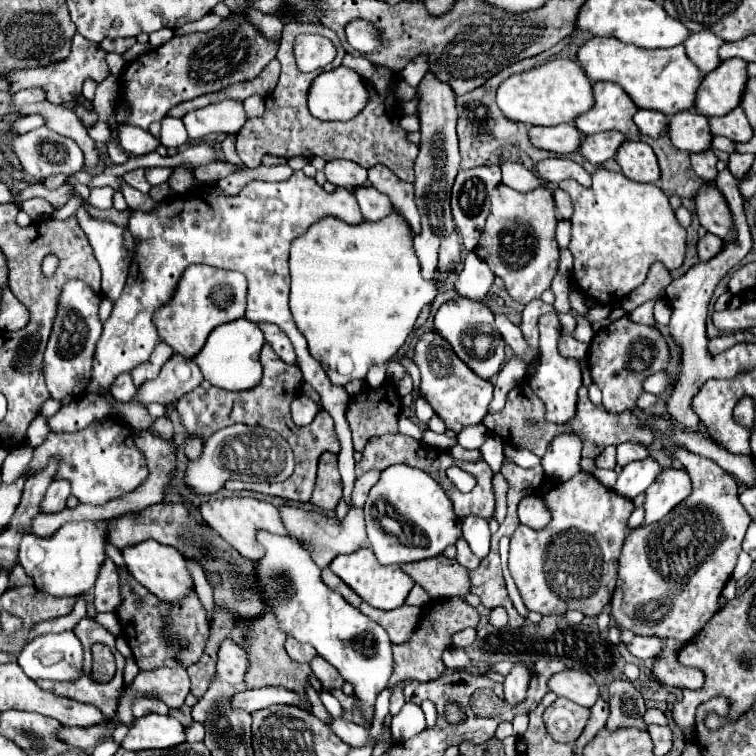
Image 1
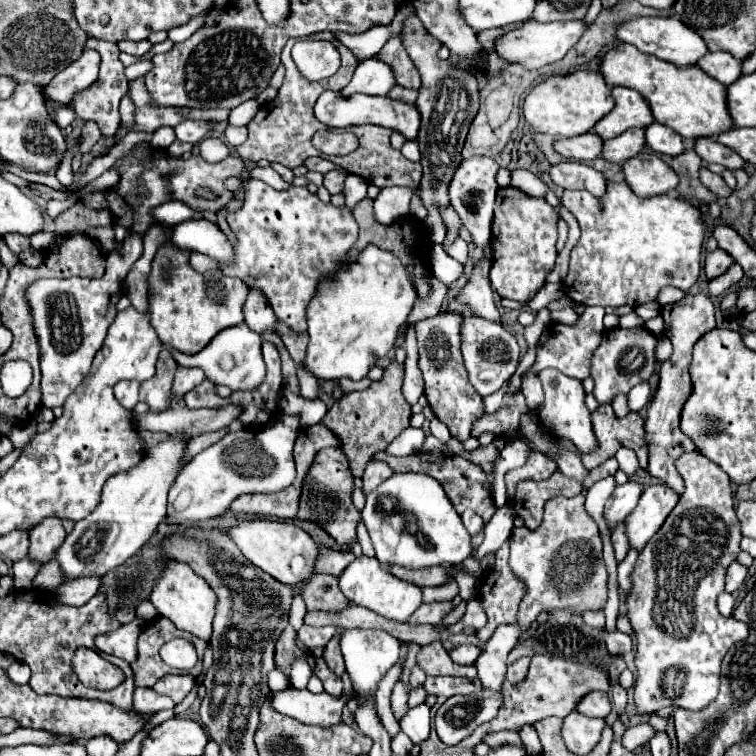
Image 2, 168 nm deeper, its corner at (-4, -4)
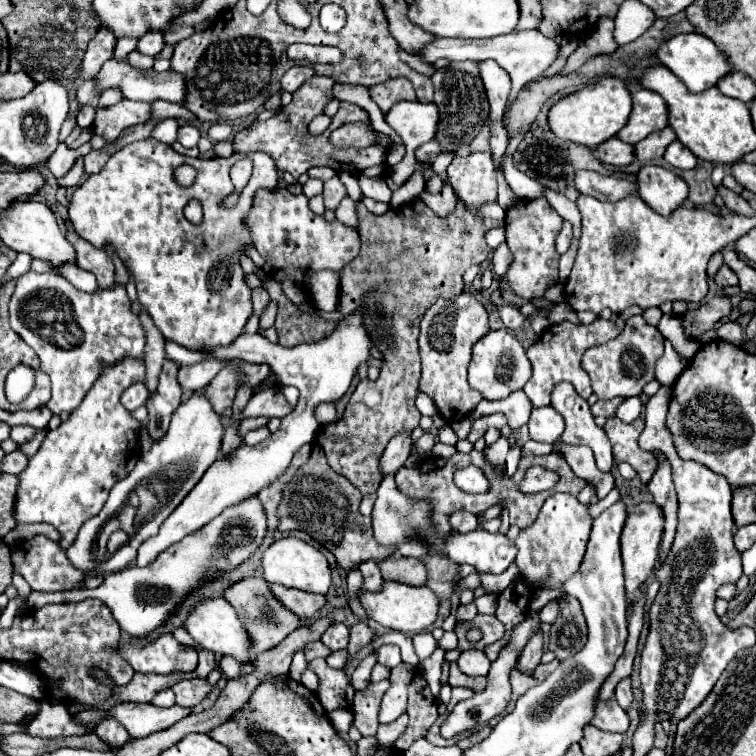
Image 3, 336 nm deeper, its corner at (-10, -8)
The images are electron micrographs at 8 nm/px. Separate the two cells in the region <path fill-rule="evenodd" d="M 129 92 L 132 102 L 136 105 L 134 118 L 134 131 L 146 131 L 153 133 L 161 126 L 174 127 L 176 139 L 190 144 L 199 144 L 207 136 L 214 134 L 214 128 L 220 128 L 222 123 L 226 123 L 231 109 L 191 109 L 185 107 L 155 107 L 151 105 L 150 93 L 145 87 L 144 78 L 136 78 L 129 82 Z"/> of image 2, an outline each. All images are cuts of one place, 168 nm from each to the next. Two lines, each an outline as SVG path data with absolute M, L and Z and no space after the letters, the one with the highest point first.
M144 78L129 82L132 102L136 105L134 131L153 133L161 126L176 127L185 119L206 120L219 124L226 123L231 109L191 109L185 107L155 107L151 105L150 93L145 87Z
M185 119L174 127L176 139L190 144L199 144L207 136L214 134L214 128L220 128L221 124L206 120Z

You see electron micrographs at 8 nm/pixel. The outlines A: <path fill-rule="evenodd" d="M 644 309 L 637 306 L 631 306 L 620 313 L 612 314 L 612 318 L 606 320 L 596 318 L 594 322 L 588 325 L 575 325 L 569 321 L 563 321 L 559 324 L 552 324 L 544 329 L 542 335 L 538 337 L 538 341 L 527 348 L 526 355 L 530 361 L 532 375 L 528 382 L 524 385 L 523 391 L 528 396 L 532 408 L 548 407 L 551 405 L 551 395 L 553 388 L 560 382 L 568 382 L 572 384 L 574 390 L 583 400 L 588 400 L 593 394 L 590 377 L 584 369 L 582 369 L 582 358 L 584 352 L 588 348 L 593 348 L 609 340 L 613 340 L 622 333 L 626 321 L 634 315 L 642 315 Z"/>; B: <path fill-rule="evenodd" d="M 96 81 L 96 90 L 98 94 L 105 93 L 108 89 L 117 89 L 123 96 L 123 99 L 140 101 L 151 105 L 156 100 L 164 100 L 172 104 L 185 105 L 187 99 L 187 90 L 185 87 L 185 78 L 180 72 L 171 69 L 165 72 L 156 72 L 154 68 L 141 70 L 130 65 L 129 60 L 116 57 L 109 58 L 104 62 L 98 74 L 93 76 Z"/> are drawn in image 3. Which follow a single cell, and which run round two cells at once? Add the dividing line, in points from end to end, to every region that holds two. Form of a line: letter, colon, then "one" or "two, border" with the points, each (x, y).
A: one
B: one

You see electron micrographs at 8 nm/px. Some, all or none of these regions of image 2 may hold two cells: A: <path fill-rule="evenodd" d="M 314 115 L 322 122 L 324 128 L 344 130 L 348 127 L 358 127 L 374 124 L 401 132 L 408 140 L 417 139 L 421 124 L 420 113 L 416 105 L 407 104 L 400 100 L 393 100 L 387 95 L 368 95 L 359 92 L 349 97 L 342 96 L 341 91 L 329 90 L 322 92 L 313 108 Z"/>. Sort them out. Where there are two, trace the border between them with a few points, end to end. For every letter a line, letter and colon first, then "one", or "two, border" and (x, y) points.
A: one

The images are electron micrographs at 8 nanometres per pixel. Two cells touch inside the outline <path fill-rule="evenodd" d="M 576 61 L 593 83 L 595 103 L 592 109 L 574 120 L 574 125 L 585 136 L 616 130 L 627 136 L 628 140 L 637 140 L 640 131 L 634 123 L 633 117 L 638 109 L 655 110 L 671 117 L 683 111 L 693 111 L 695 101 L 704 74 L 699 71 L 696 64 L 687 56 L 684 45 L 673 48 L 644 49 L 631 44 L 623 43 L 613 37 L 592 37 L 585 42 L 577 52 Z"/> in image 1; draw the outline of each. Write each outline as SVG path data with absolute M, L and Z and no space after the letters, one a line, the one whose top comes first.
M596 36L585 42L577 53L576 61L586 72L592 83L598 81L615 82L615 84L622 86L622 89L632 98L638 109L655 110L668 117L675 116L679 112L693 111L695 109L696 95L705 75L688 58L684 45L649 50L623 43L613 37Z
M610 81L593 83L595 103L592 109L574 120L574 125L585 136L616 130L627 136L628 140L637 140L640 131L633 117L638 106L622 89L622 86Z

